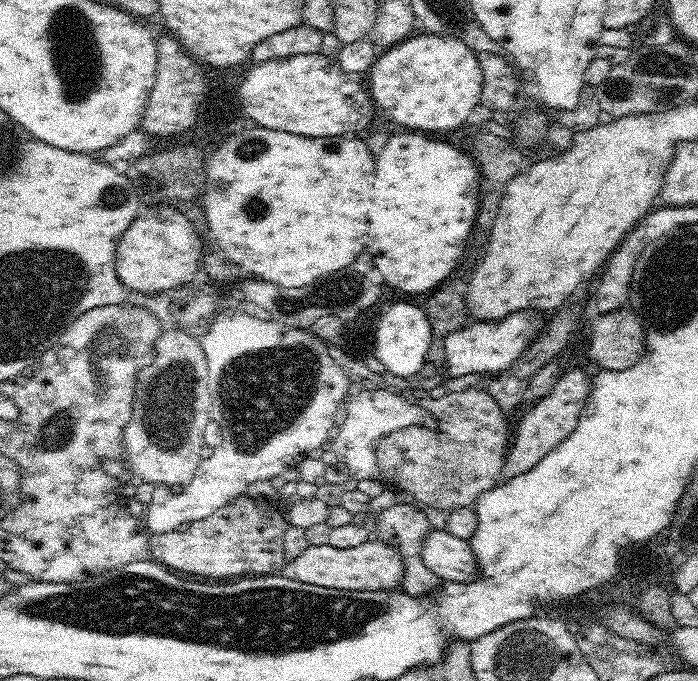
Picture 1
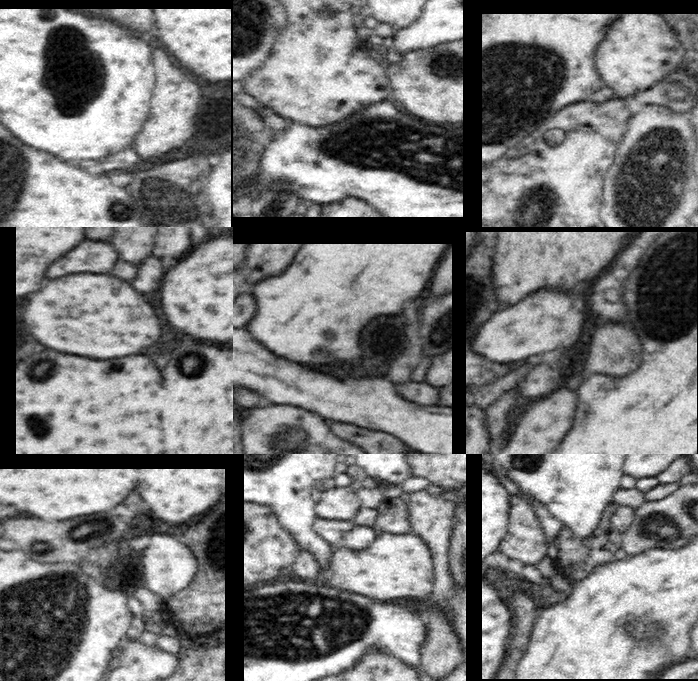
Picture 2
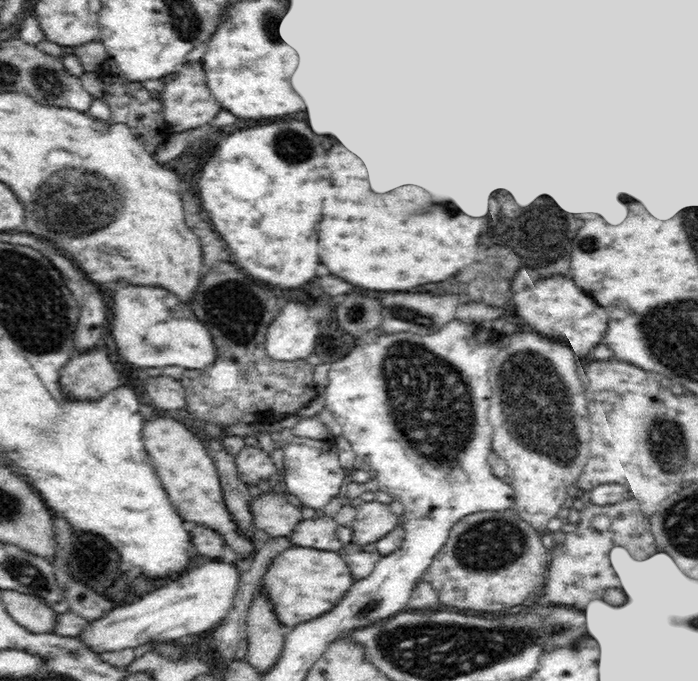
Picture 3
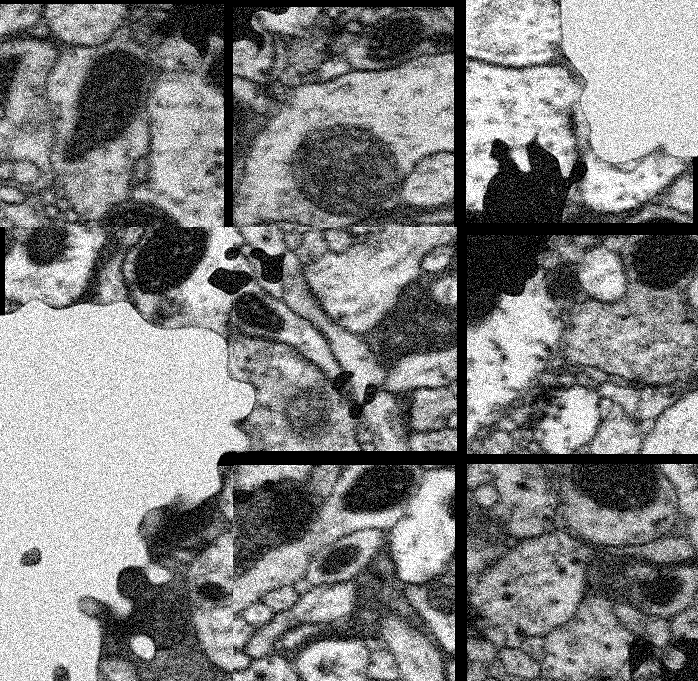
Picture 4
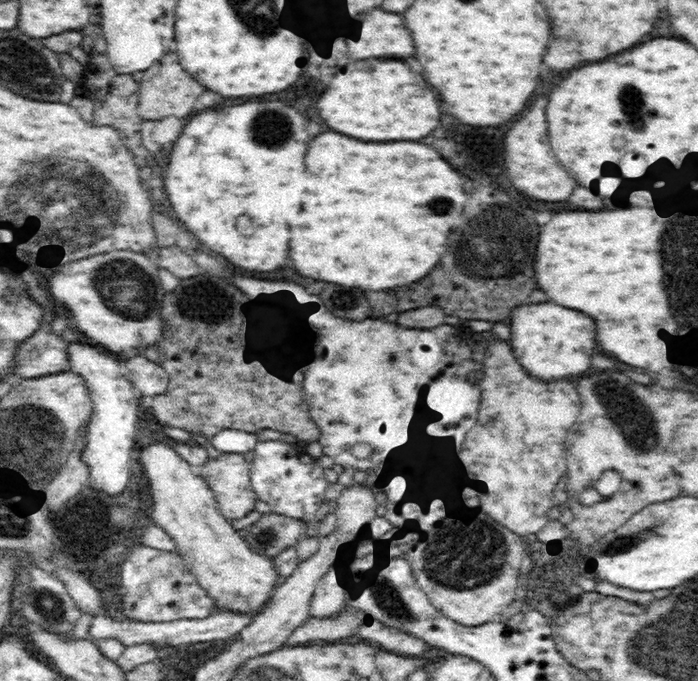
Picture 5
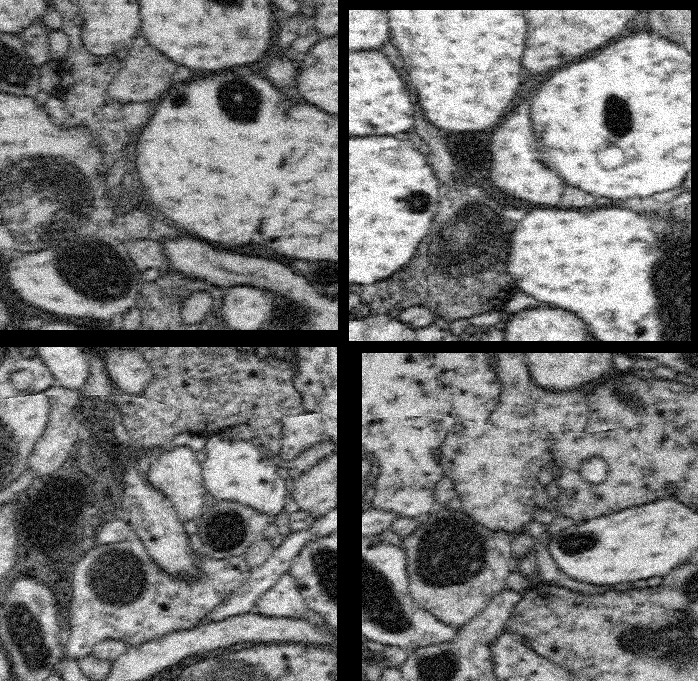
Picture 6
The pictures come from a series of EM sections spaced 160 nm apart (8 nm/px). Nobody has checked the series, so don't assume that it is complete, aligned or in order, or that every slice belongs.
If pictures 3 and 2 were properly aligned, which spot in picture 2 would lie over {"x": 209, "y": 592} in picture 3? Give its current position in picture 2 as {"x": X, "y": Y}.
{"x": 250, "y": 361}

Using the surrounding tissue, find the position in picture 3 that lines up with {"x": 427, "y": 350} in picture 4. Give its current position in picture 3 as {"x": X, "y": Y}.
{"x": 195, "y": 632}

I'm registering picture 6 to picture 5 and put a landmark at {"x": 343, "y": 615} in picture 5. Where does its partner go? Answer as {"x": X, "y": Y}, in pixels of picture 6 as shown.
{"x": 302, "y": 613}

